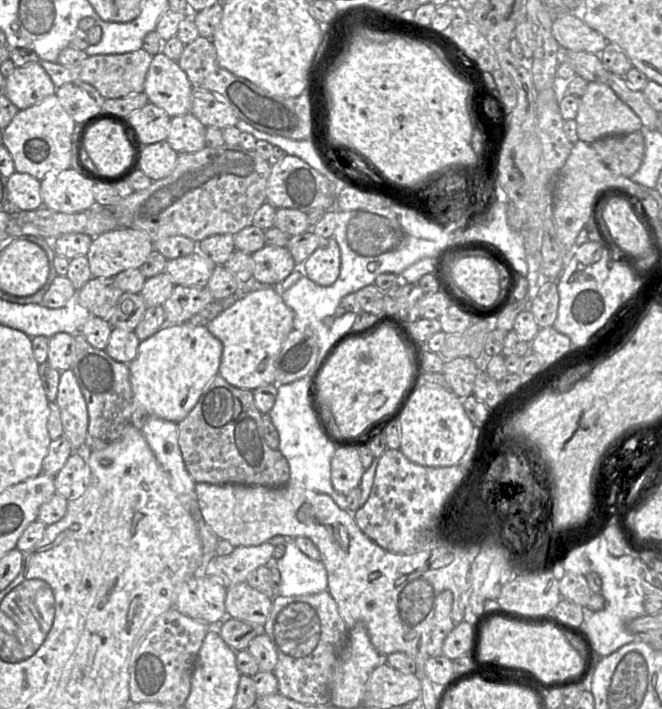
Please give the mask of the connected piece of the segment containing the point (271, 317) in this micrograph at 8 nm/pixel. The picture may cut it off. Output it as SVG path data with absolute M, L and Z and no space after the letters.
M248 286L242 287L244 288L242 296L225 308L206 327L223 344L218 374L232 386L253 391L275 383L275 361L287 335L294 329L293 311L284 303L278 287L258 286L253 289L248 289Z

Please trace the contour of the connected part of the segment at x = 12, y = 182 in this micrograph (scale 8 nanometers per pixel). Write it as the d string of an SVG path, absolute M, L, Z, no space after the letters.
M15 171L7 181L8 201L20 210L42 207L40 181L30 174Z

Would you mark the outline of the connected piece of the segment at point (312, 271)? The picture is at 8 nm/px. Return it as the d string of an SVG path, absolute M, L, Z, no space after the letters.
M332 237L321 245L302 265L304 276L321 286L331 286L340 274L340 249Z

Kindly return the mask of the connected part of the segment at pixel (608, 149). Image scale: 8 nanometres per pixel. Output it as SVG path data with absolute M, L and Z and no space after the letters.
M643 130L603 137L591 144L602 162L613 172L631 177L640 168L645 152Z

